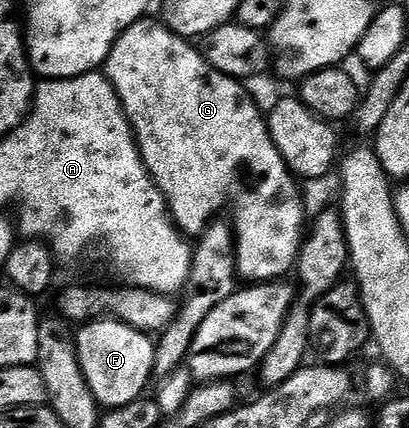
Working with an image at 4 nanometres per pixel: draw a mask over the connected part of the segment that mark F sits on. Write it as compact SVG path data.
M90 321L87 325L83 326L75 334L74 340L76 342L76 350L78 351L78 359L80 360L80 366L82 367L82 375L86 379L86 383L90 387L90 391L94 395L96 402L105 410L117 409L118 407L126 407L126 403L134 403L140 397L145 396L146 390L144 389L148 385L148 380L153 380L154 374L152 372L154 355L156 354L156 346L153 338L146 333L138 332L134 327L129 325L123 325L121 321Z

